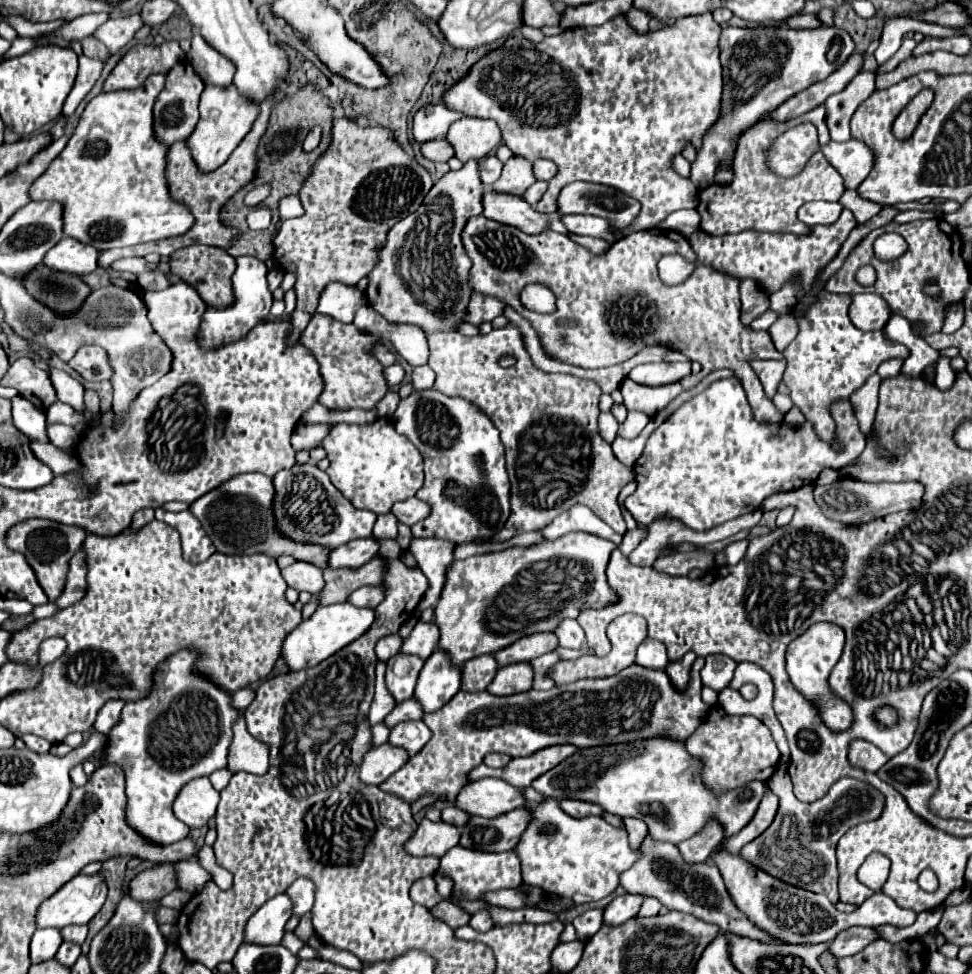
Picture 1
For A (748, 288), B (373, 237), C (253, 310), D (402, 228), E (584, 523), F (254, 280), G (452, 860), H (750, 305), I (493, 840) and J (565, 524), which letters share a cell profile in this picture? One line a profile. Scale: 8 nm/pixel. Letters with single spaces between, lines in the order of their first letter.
A H
B
C F
D
E J
G
I

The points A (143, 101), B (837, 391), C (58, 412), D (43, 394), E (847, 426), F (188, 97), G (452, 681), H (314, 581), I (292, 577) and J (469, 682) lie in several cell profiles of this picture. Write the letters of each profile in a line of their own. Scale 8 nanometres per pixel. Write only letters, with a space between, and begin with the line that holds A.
A
B
C
D
E
F
G
H I
J

